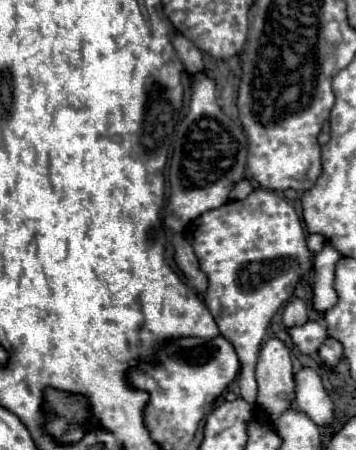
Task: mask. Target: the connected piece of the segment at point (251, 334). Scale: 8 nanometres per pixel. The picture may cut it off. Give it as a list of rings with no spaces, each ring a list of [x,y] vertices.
[[[257,188],[253,190],[245,200],[227,202],[221,208],[205,212],[201,218],[197,218],[191,228],[189,236],[193,236],[191,244],[195,250],[195,256],[199,260],[201,272],[207,276],[207,292],[203,294],[203,300],[213,314],[221,336],[225,336],[239,358],[241,370],[237,376],[237,384],[241,390],[241,398],[249,404],[255,404],[257,398],[257,382],[255,382],[255,362],[261,348],[261,342],[265,338],[267,326],[275,312],[293,296],[293,290],[301,276],[311,270],[313,266],[313,254],[307,248],[307,240],[303,234],[303,226],[299,216],[295,214],[295,208],[277,192]]]

